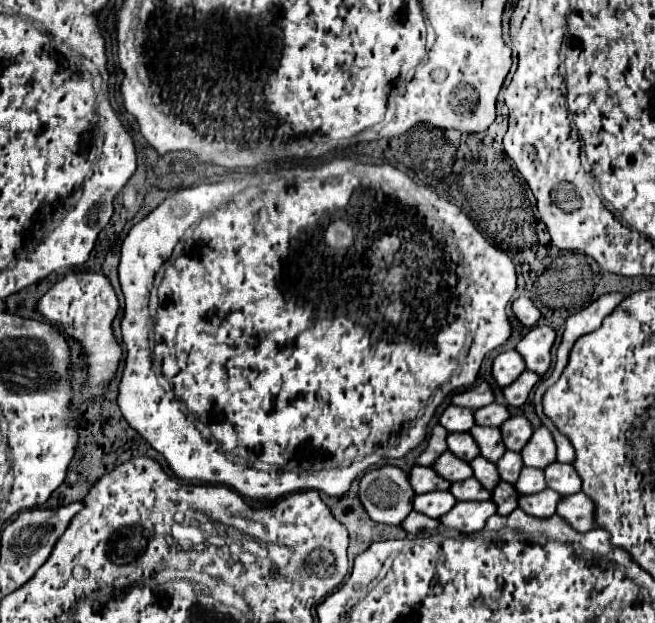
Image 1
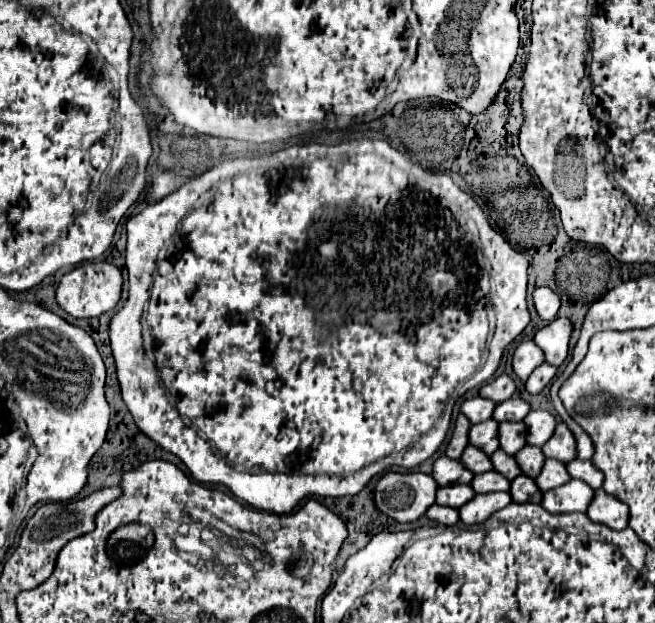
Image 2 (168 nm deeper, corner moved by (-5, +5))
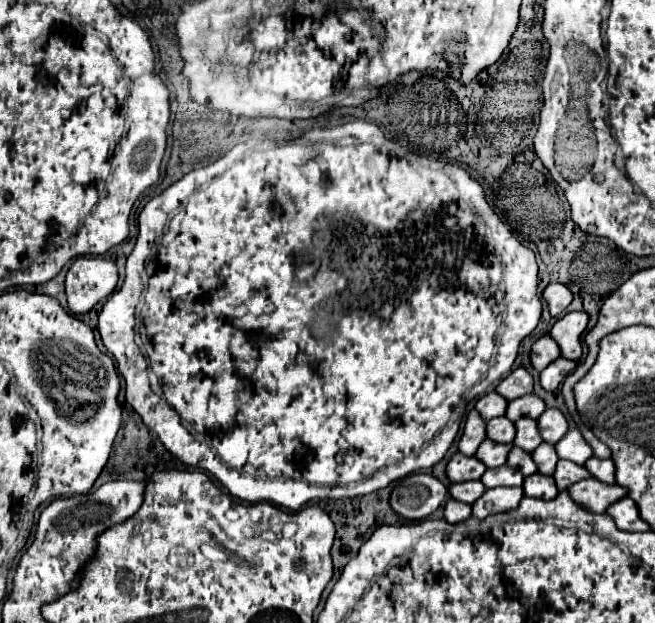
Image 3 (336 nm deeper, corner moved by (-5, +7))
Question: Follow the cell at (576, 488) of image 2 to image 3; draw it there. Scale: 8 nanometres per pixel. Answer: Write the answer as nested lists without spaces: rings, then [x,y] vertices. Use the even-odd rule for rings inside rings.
[[[596,478],[580,480],[578,484],[572,484],[568,488],[568,492],[578,504],[582,504],[598,514],[604,514],[608,510],[608,506],[612,506],[614,502],[628,496],[628,488],[618,486],[618,484],[604,484]]]

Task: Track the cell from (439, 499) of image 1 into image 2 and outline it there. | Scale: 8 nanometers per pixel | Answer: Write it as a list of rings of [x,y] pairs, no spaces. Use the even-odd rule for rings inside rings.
[[[444,486],[436,490],[436,504],[440,506],[450,506],[450,508],[460,508],[466,504],[470,498],[474,498],[474,490],[470,486]]]

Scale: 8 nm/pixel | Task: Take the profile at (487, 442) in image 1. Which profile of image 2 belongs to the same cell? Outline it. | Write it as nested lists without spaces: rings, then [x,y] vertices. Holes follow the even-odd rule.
[[[500,422],[498,426],[500,448],[514,456],[526,444],[526,428],[522,422]]]

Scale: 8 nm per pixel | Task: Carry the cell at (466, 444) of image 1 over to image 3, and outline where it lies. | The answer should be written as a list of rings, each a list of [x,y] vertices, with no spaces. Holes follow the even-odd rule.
[[[492,418],[488,424],[486,424],[486,432],[488,432],[488,438],[490,440],[498,440],[502,444],[510,444],[516,436],[516,428],[514,428],[514,422],[508,420],[508,418]]]

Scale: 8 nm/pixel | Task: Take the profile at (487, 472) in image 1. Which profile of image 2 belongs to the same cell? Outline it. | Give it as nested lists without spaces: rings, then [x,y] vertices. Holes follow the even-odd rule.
[[[496,450],[496,452],[490,456],[490,460],[492,460],[492,464],[494,464],[494,470],[500,472],[502,476],[506,476],[508,480],[514,480],[516,476],[522,474],[520,468],[518,468],[518,464],[516,464],[516,460],[514,460],[512,456],[508,456],[506,452],[502,452],[502,450]]]

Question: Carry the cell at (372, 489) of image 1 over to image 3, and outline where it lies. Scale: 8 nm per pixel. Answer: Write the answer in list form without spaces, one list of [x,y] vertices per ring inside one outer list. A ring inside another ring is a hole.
[[[410,474],[402,478],[390,496],[392,508],[408,520],[422,520],[430,516],[444,502],[446,486],[430,474]]]

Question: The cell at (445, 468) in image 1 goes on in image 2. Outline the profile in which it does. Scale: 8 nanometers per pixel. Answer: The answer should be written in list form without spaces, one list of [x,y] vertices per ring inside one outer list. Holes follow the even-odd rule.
[[[466,446],[462,456],[460,456],[460,462],[474,474],[480,474],[480,472],[488,472],[492,470],[492,462],[486,454],[482,454],[482,450],[474,448],[474,446]]]

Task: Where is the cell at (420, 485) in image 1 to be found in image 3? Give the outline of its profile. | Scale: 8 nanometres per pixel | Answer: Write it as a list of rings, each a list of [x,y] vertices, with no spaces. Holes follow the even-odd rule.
[[[456,452],[446,468],[446,474],[452,482],[466,482],[466,480],[480,480],[486,472],[486,466],[476,456],[464,456]]]

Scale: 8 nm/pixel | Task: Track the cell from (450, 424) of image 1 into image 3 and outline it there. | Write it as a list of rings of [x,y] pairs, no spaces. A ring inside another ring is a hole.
[[[496,390],[484,394],[476,404],[476,410],[484,416],[486,422],[496,418],[496,416],[504,416],[506,408],[508,408],[508,400],[504,396],[500,396]]]

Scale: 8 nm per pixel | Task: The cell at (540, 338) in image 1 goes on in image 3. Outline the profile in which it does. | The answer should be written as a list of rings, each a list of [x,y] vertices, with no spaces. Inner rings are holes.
[[[584,310],[580,312],[570,312],[566,316],[562,316],[554,328],[552,328],[552,336],[554,340],[558,340],[560,348],[562,348],[562,356],[568,360],[578,360],[582,356],[582,334],[588,326],[588,314]]]

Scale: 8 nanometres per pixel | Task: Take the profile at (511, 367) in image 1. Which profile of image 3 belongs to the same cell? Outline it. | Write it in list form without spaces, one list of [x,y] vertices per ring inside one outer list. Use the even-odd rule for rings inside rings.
[[[542,336],[534,346],[532,346],[532,364],[538,372],[542,372],[552,360],[560,358],[560,346],[552,336]]]

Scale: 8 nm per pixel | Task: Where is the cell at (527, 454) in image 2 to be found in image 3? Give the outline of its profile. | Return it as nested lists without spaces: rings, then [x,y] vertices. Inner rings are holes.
[[[542,442],[542,444],[532,452],[532,456],[534,456],[534,462],[538,464],[538,472],[540,472],[540,474],[550,474],[550,476],[554,474],[556,462],[558,462],[560,458],[558,458],[558,454],[556,454],[556,450],[554,450],[552,444]]]

